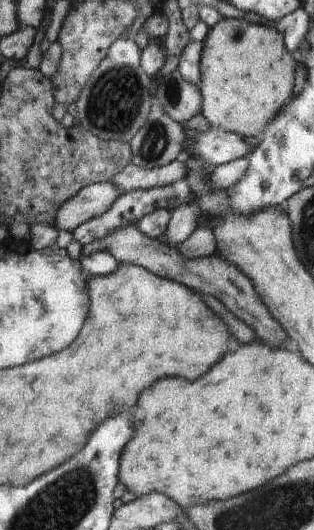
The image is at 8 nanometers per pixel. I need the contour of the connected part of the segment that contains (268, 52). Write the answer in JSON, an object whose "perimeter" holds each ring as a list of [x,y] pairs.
{"perimeter":[[[242,16],[237,19],[224,17],[208,31],[207,37],[202,42],[199,89],[203,102],[201,114],[212,128],[224,129],[239,134],[242,138],[260,137],[267,124],[280,112],[280,108],[292,99],[295,90],[296,62],[292,58],[291,51],[284,48],[282,35],[283,33],[274,30],[274,27],[249,23]]]}

